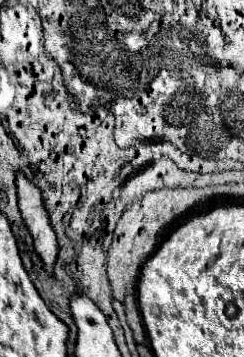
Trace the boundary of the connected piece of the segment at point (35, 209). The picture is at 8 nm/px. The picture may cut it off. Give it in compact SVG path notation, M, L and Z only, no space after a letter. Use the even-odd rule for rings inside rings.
M16 172L16 190L18 190L18 208L32 234L34 250L44 262L44 270L52 274L58 256L58 246L46 206L42 204L42 192L22 172Z

